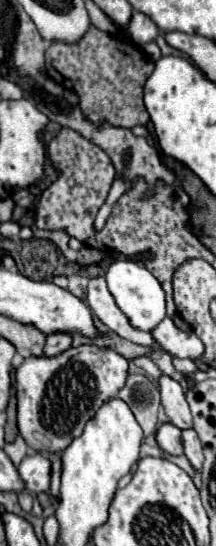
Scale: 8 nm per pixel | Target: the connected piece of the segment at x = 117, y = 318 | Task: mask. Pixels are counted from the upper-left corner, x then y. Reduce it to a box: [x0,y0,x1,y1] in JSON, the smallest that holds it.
[86,276,156,346]

